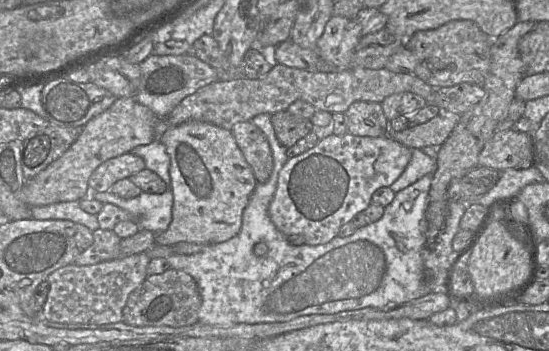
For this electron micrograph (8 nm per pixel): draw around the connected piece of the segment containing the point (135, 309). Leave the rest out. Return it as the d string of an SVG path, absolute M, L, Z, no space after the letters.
M169 268L161 274L149 275L128 297L122 321L132 326L182 327L196 323L201 295L194 278L183 270Z

